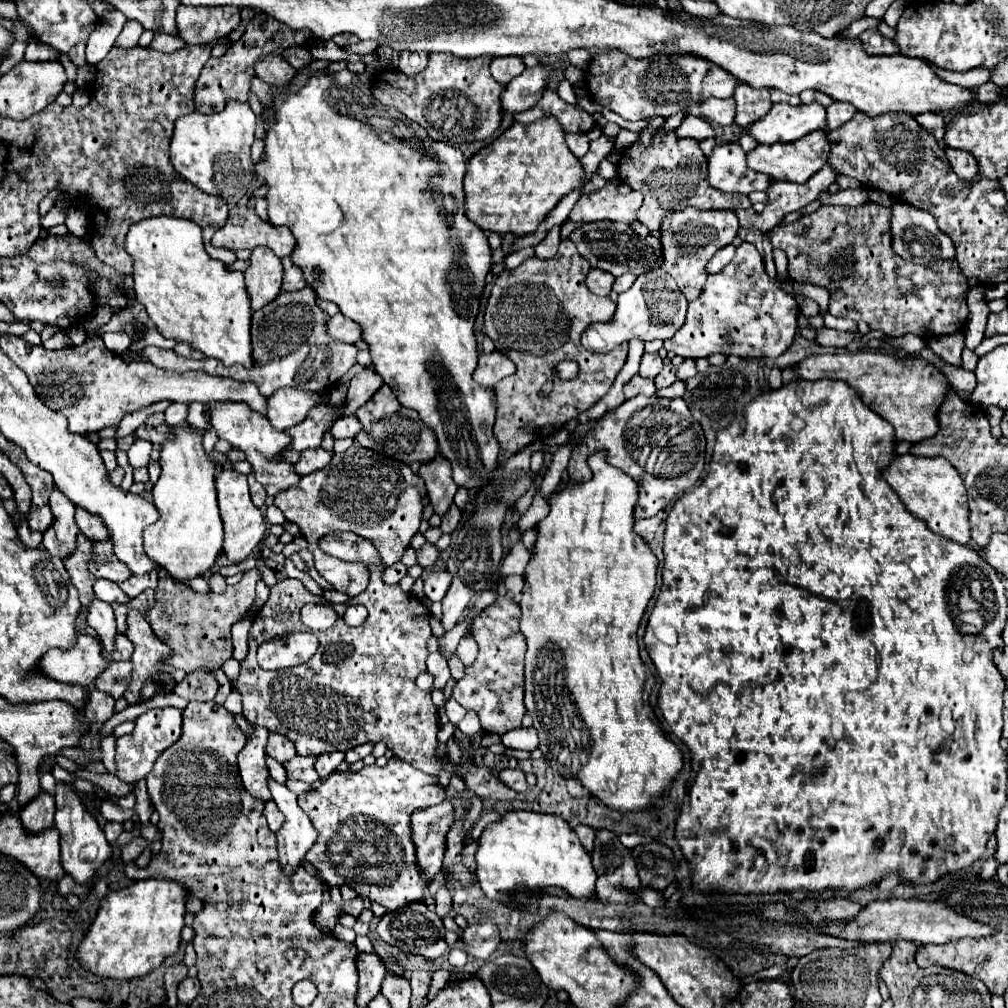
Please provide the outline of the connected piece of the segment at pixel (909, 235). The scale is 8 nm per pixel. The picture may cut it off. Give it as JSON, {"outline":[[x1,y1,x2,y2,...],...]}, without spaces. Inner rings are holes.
{"outline":[[899,201,891,205,891,241,893,241,893,251,911,263,927,265,927,261,945,261,955,257,955,247,951,239,943,231,939,231,935,217,927,211,915,209]]}

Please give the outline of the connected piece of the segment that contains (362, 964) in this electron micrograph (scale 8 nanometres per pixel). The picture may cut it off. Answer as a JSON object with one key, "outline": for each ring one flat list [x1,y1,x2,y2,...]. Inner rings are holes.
{"outline":[[365,953,359,955,357,969,359,969,357,1007,367,1007,369,1001,381,991,381,983,387,971,377,955,365,955]]}

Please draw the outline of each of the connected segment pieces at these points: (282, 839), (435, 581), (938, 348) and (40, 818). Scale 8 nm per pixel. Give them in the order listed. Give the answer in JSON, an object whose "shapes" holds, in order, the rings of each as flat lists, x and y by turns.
{"shapes":[[[269,779,269,789,279,811,285,815,285,823,277,831,277,845,281,867,287,871,287,875,291,875,291,871,297,871,303,865,305,853,315,843,317,831,303,809,297,805,295,793,291,793,285,785,275,783,273,779]],[[447,571,429,573,425,579,425,595,431,601,441,601,451,585,451,575]],[[953,333,953,335,943,335,943,337,933,337,927,341,929,349,935,351,945,363,953,367,961,367,961,351,963,351,963,333]],[[41,793,37,799,33,799,21,809,19,819,23,827,27,827,27,831,41,831,41,829,45,831,47,827,53,825,53,815,55,815,53,795]]]}

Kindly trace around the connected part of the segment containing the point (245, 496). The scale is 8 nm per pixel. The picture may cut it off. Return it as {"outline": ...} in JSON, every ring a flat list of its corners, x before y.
{"outline":[[223,469,217,477,217,497,219,497,219,509,221,509,223,529,225,529,223,553,229,559,229,563,241,563,263,541,263,537,267,533,267,521,249,497,247,475,241,475,233,469]]}

